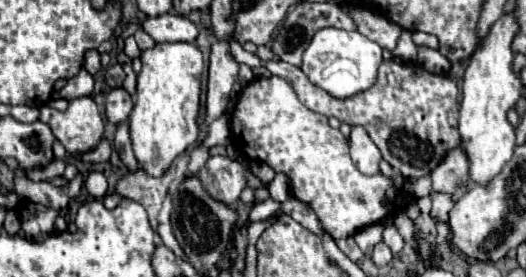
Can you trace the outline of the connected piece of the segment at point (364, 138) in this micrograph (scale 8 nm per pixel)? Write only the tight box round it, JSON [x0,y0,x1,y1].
[350,126,382,176]

